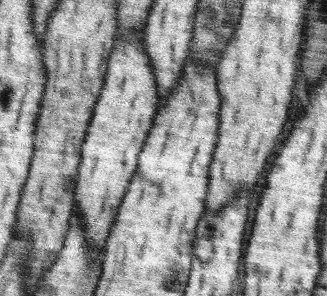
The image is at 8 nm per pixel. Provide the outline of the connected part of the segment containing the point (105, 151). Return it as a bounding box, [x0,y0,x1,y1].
[76,30,159,256]

